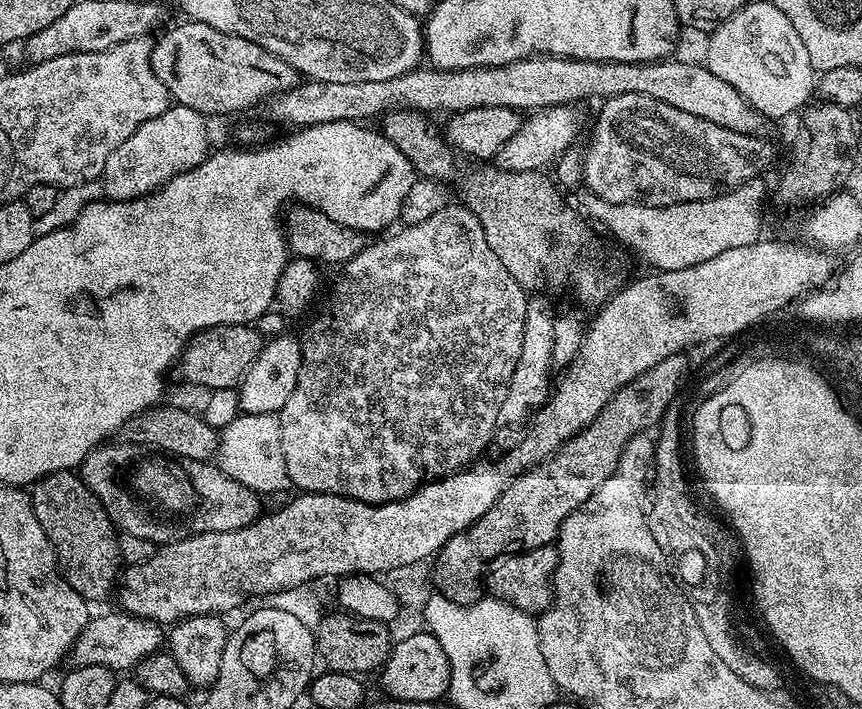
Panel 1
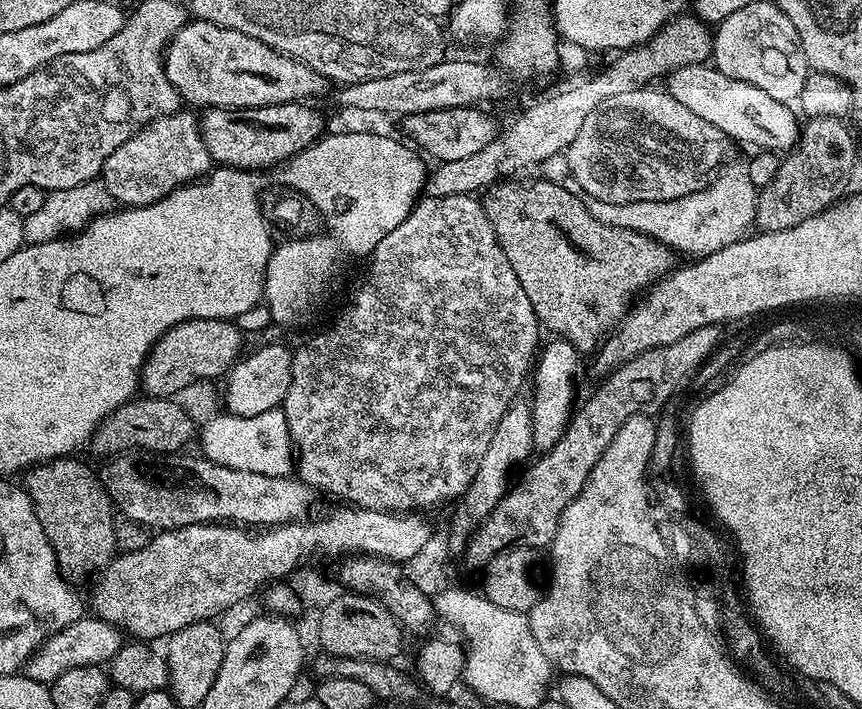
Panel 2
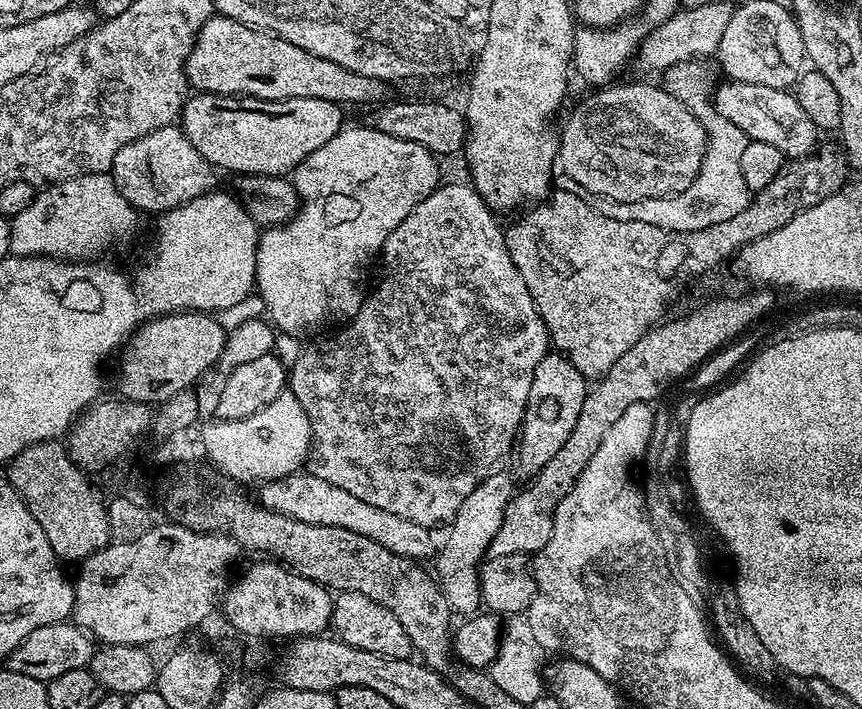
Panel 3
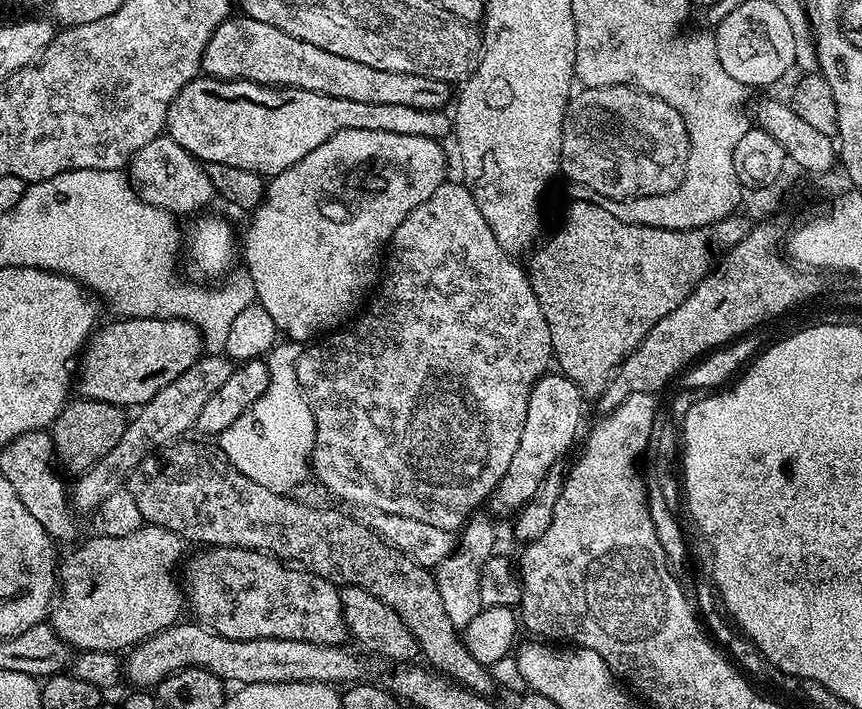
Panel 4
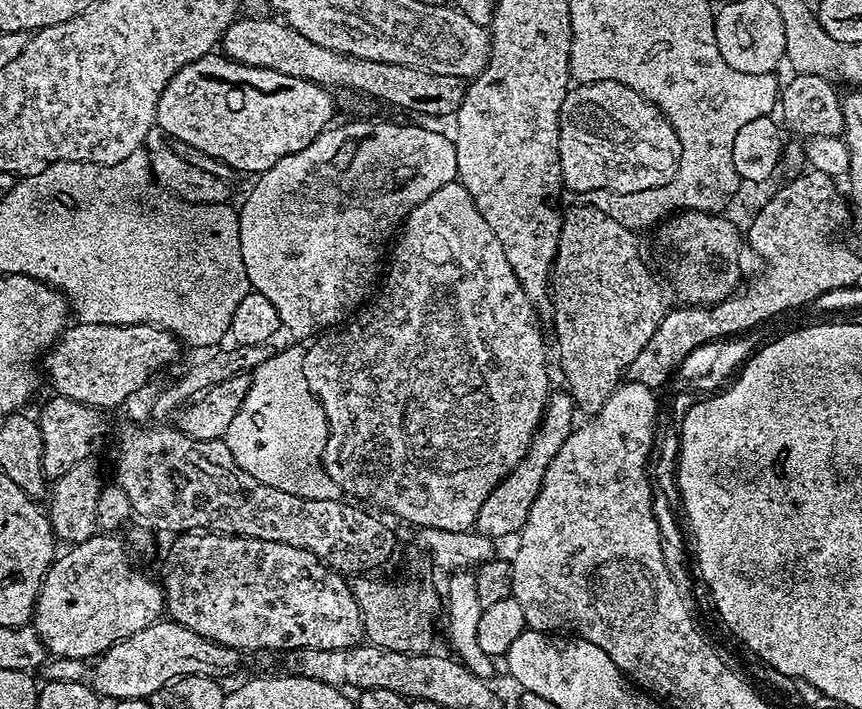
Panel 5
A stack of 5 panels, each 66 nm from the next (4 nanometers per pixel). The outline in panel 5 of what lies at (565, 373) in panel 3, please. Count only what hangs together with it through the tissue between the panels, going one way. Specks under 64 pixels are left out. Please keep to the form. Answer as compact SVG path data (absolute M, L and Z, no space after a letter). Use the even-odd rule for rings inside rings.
M553 391L549 395L548 402L544 405L544 417L532 436L530 450L526 450L526 458L522 458L522 462L518 462L512 473L502 482L498 482L494 490L490 490L486 502L482 502L482 510L478 510L475 531L493 538L515 537L519 533L526 518L530 518L530 506L534 506L534 498L538 498L538 490L542 490L542 482L546 478L550 462L554 462L554 454L562 450L562 442L566 442L566 438L572 433L572 419L575 416L578 416L578 409L567 391Z

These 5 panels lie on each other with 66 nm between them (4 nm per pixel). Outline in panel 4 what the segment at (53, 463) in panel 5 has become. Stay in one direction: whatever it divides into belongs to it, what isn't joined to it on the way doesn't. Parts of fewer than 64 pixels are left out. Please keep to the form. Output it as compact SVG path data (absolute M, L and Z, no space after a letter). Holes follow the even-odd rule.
M83 398L69 399L57 414L56 420L50 425L55 459L61 465L64 463L72 474L85 472L87 468L94 466L94 462L98 462L98 458L102 458L102 454L110 454L110 450L114 450L114 446L118 446L129 421L129 417L124 416L124 412L125 409L121 405L110 402Z

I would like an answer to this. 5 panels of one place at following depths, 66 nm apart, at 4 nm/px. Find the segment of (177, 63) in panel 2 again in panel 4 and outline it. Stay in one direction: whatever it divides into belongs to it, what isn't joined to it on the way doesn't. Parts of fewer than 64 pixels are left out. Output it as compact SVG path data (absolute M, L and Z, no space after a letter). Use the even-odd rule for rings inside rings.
M231 16L218 26L207 43L201 69L216 79L248 80L272 87L312 90L330 97L375 105L414 106L415 109L439 111L452 98L451 85L445 80L375 69L294 38L270 23L245 16Z

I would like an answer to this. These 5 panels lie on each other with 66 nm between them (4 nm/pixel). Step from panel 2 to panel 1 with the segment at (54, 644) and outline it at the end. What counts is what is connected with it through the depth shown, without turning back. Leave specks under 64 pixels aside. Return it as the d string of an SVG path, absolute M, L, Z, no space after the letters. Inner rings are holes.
M123 610L108 612L105 616L93 615L78 638L70 645L71 667L106 666L113 670L135 669L136 665L150 655L161 651L162 628L153 620L130 616ZM161 632L161 636L160 636Z

